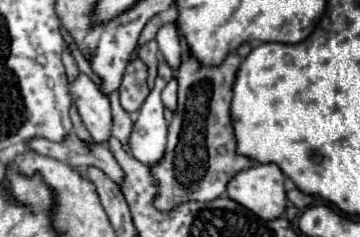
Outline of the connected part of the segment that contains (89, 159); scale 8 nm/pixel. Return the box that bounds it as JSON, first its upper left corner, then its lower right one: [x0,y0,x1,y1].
[29,132,123,184]

